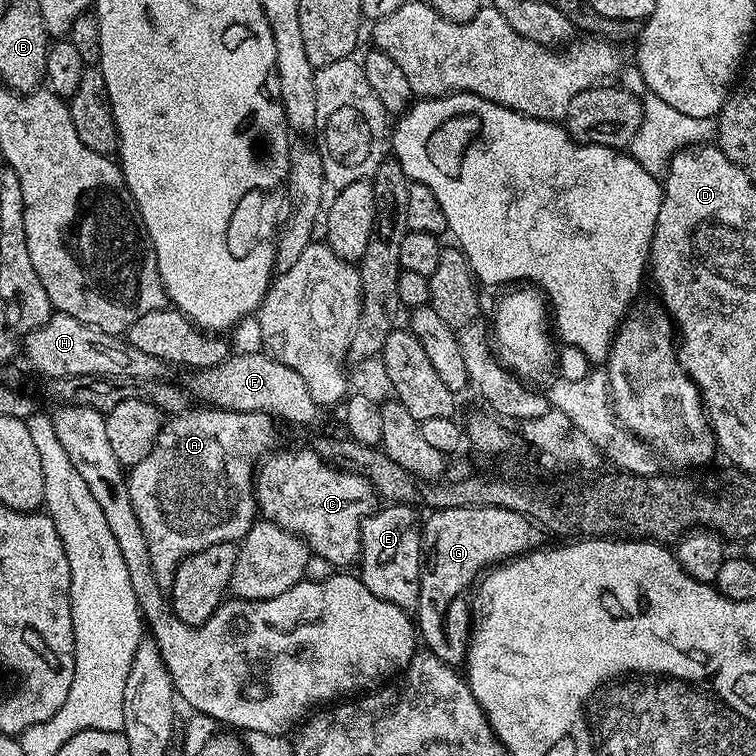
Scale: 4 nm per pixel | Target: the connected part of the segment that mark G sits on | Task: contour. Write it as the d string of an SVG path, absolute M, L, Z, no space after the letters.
M437 508L429 516L420 529L422 559L414 620L423 647L442 662L460 666L470 647L470 612L464 609L464 595L489 568L541 547L545 533L530 517L501 508Z

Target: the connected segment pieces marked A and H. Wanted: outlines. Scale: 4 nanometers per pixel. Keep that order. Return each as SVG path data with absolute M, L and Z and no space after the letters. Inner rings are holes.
M192 406L186 412L173 415L161 428L150 454L146 454L142 462L131 465L127 473L130 502L142 526L142 534L146 534L150 566L162 589L171 589L176 567L185 556L215 544L239 542L252 529L258 519L254 473L258 461L277 447L275 423L277 421L265 412L235 412L229 408ZM222 472L221 486L214 486L214 480L220 479Z
M53 311L52 317L42 326L38 326L38 330L24 337L22 352L23 355L28 355L33 370L41 372L47 378L125 375L159 380L166 371L163 360L154 358L154 354L138 350L138 346L129 344L127 339L111 332L103 332L86 322L78 322L78 318L70 314L57 311Z

